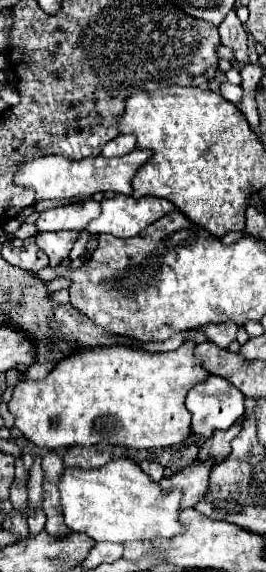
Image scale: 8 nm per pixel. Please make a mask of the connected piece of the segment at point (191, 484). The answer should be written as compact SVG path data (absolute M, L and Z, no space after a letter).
M194 462L188 468L184 468L182 472L170 476L170 478L162 478L158 484L164 492L170 492L172 488L180 488L182 490L182 500L180 500L180 508L194 508L198 504L198 500L206 494L208 490L208 474L210 474L212 464L208 462Z

